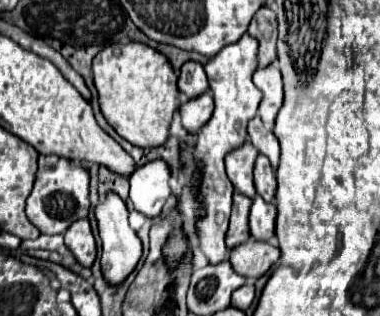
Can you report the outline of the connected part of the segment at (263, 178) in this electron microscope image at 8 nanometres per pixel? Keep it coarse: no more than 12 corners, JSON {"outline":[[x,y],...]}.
{"outline":[[267,156],[255,160],[255,188],[263,200],[275,196],[275,174]]}

